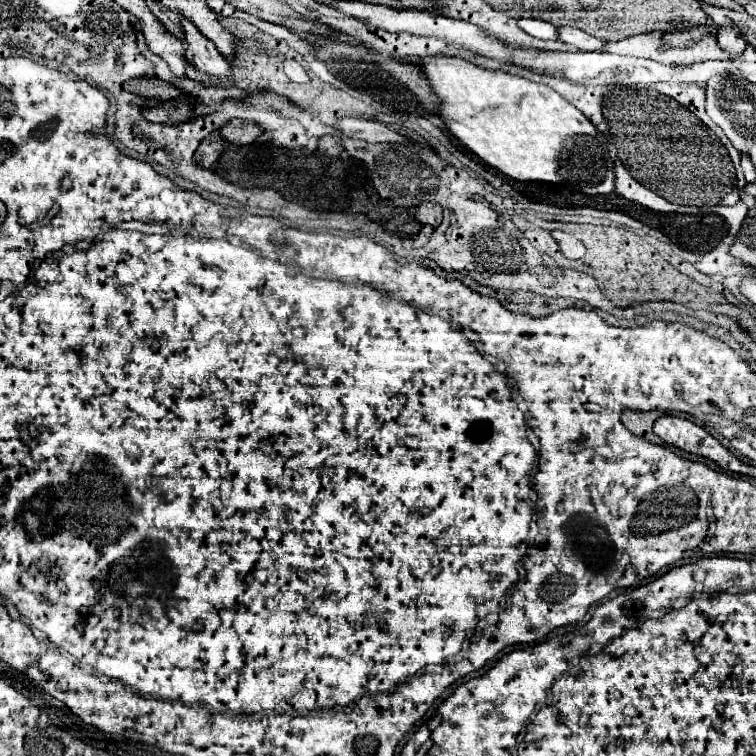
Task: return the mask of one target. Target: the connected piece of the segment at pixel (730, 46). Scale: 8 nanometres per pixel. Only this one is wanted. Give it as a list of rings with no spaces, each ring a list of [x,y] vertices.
[[[718,27],[716,39],[720,47],[732,55],[740,55],[746,49],[746,39],[738,27]]]

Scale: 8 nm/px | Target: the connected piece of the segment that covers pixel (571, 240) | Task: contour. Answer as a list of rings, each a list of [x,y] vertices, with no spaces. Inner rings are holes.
[[[552,231],[552,237],[560,245],[560,251],[564,253],[566,259],[580,259],[586,253],[584,245],[574,235],[568,235],[562,231]]]

